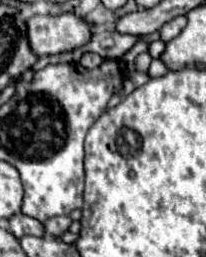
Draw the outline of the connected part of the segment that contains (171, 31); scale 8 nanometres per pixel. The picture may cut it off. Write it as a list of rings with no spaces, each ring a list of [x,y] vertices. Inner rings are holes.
[[[174,17],[170,19],[166,25],[162,25],[160,29],[160,39],[164,43],[168,43],[170,39],[174,39],[176,35],[180,35],[180,31],[186,27],[186,17]]]

